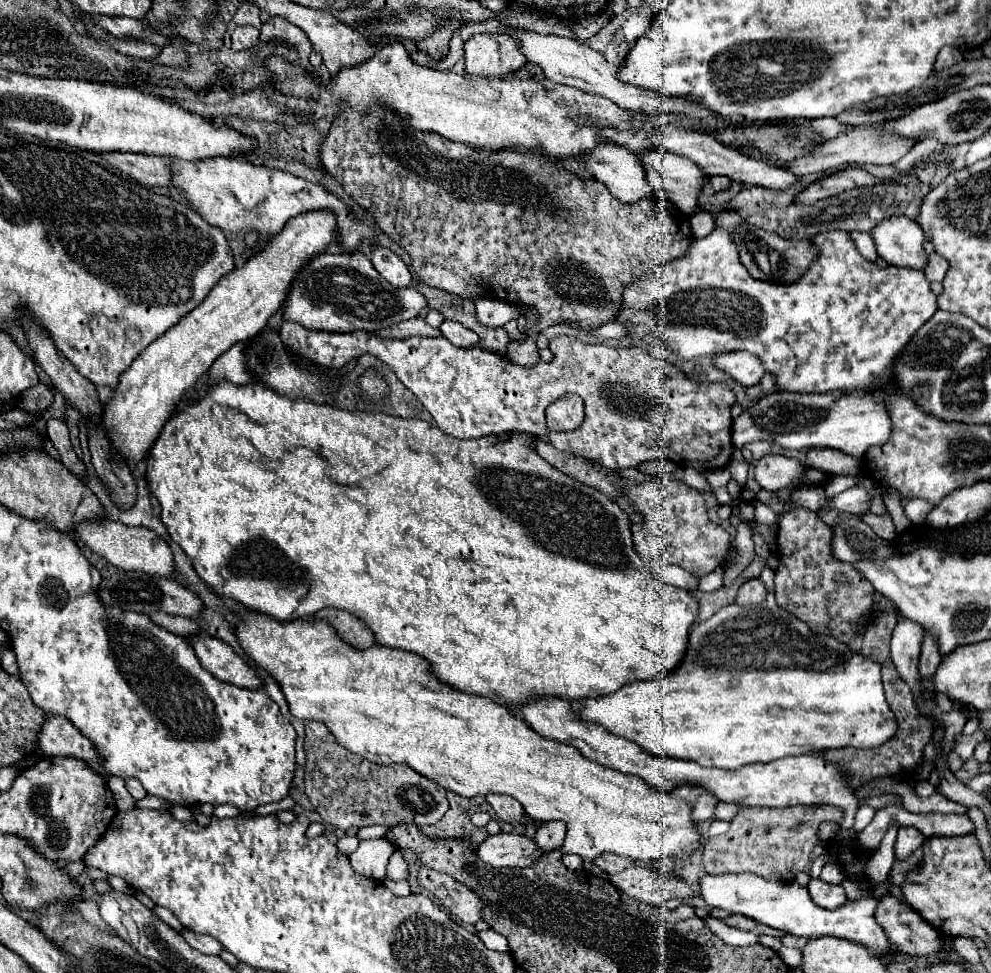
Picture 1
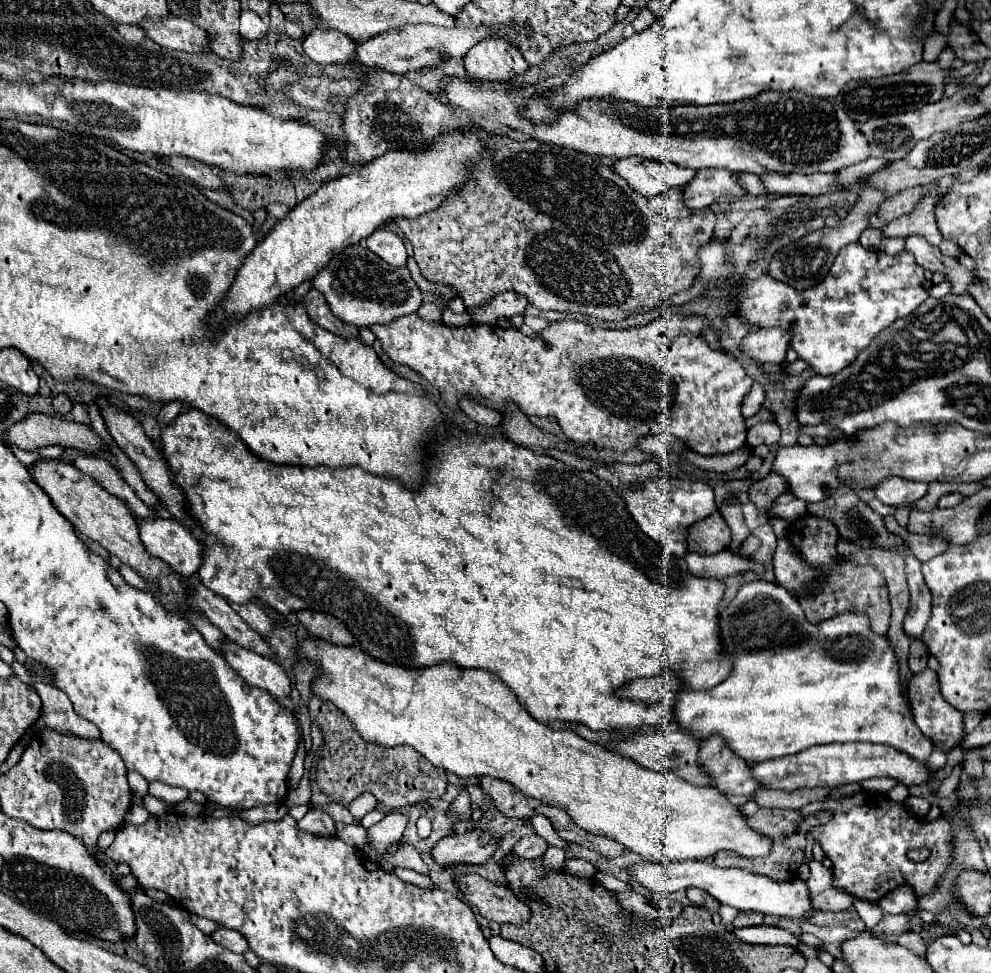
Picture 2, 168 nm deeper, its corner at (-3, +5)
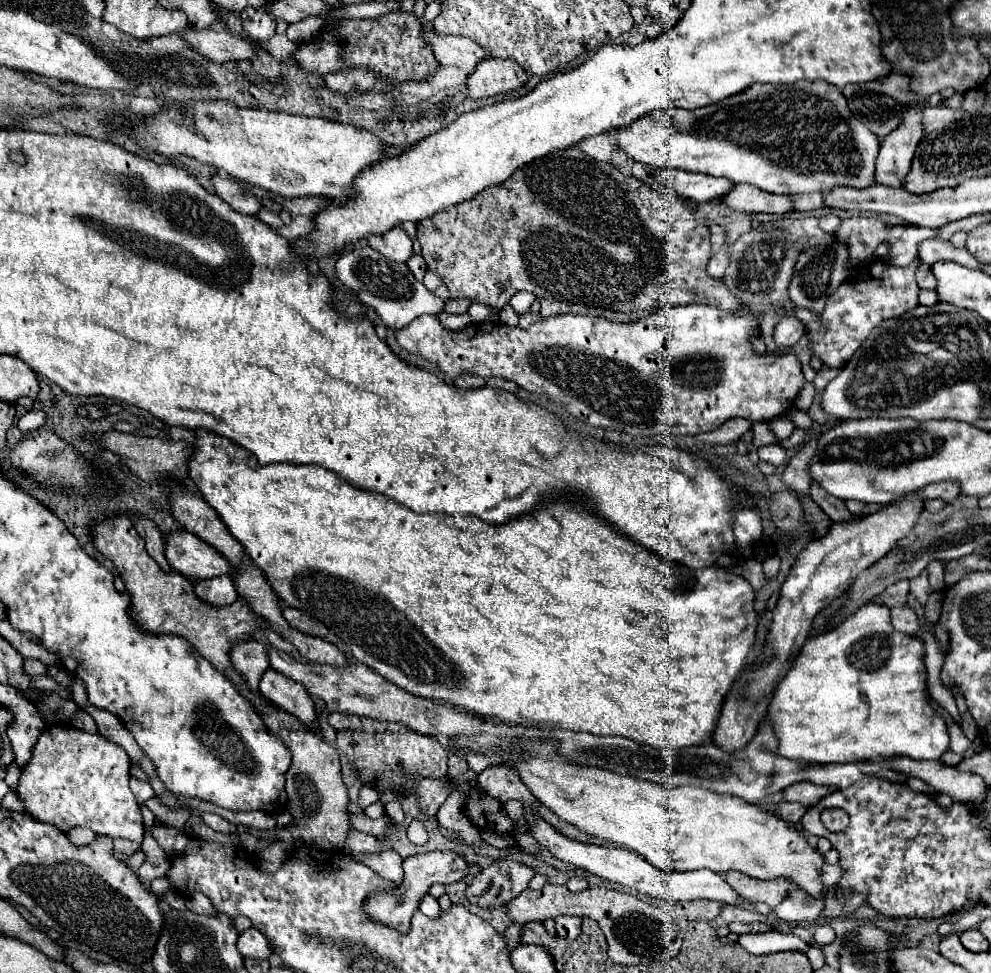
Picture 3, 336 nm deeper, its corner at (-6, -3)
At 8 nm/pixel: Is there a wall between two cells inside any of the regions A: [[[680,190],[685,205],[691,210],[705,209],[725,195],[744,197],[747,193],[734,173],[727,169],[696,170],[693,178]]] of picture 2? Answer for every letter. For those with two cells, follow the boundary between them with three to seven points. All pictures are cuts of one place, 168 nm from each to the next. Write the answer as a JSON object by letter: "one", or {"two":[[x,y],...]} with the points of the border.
{"A":"one"}

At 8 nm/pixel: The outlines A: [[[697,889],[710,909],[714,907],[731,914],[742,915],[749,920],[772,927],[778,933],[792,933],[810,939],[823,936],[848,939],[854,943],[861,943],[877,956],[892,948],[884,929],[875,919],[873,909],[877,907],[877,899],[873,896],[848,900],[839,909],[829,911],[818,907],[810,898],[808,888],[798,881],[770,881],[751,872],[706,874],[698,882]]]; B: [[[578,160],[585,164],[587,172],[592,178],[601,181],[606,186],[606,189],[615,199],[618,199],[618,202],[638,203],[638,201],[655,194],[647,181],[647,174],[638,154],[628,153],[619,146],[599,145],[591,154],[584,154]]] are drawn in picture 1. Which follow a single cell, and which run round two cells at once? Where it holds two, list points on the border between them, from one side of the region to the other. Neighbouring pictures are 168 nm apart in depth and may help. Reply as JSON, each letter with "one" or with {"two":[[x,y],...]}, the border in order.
{"A":"one","B":"one"}

